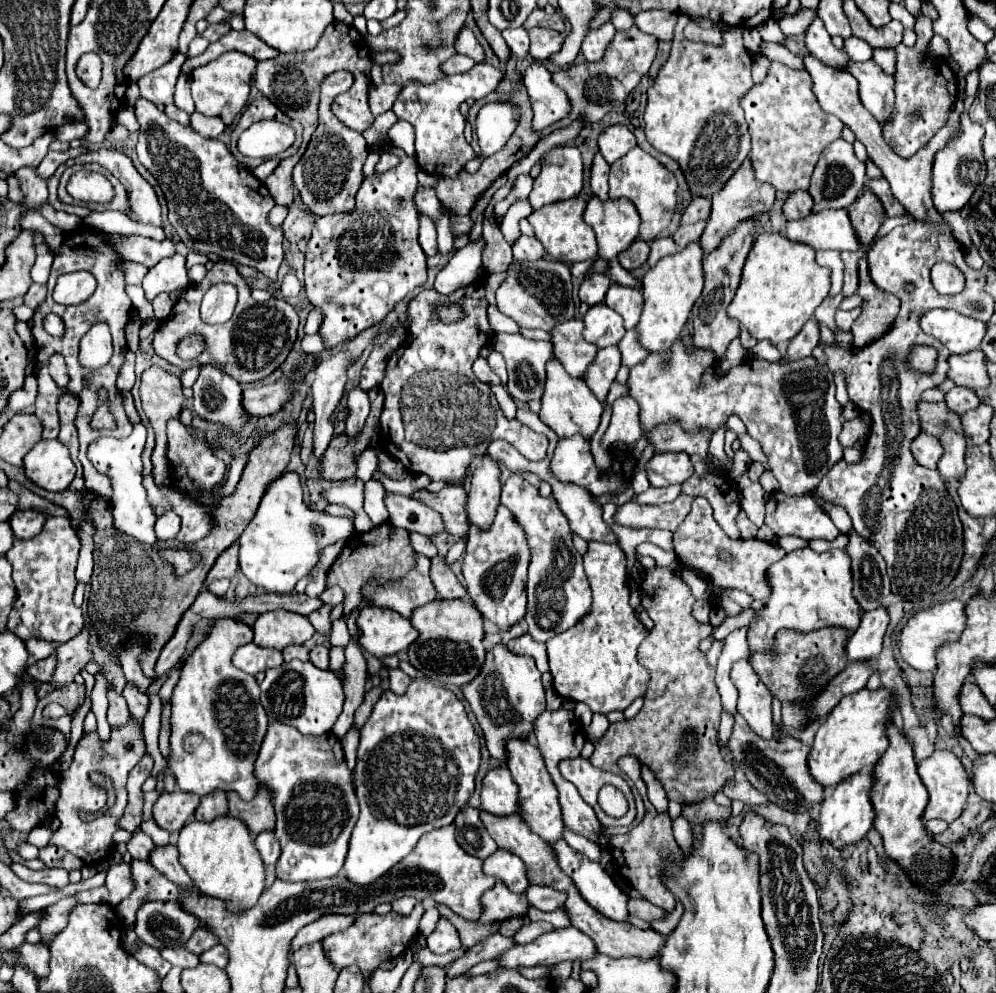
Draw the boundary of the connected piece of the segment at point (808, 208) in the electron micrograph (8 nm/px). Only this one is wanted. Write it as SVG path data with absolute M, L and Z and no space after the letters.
M796 190L784 200L782 214L786 216L786 220L800 220L806 218L810 212L812 212L812 198L806 190Z

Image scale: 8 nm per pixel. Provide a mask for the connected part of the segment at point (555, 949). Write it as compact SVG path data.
M564 928L548 932L536 942L516 946L504 952L498 960L504 968L516 966L538 966L538 964L558 964L558 962L574 962L574 960L590 960L598 954L592 938L586 938L576 928Z

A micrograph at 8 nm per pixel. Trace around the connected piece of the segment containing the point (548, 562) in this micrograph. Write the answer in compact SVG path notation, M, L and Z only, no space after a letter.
M512 474L502 486L502 504L516 514L520 526L528 534L532 560L528 568L528 634L538 642L546 642L568 630L590 612L592 590L584 574L582 556L572 546L572 530L564 512L554 498L542 498L538 490L520 474Z

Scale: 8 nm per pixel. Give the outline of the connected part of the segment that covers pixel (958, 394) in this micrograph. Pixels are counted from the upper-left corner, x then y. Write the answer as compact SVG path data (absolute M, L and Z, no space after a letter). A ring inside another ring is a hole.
M956 386L952 392L946 394L946 404L948 404L950 410L954 410L958 416L962 416L964 412L974 410L980 404L980 400L978 400L978 396L970 388Z

